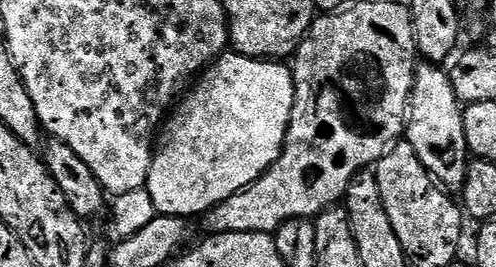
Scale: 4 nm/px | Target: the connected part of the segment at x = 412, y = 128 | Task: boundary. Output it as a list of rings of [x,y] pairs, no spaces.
[[[417,64],[416,78],[412,80],[412,96],[408,99],[406,145],[437,185],[445,190],[463,189],[470,154],[462,135],[462,103],[453,95],[448,74],[439,64]]]

